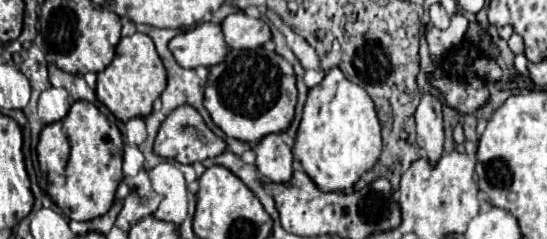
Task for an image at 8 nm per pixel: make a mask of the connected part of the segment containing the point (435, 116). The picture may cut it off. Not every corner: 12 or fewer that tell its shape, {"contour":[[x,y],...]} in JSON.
{"contour":[[422,94],[416,110],[418,144],[430,162],[444,150],[442,102]]}

